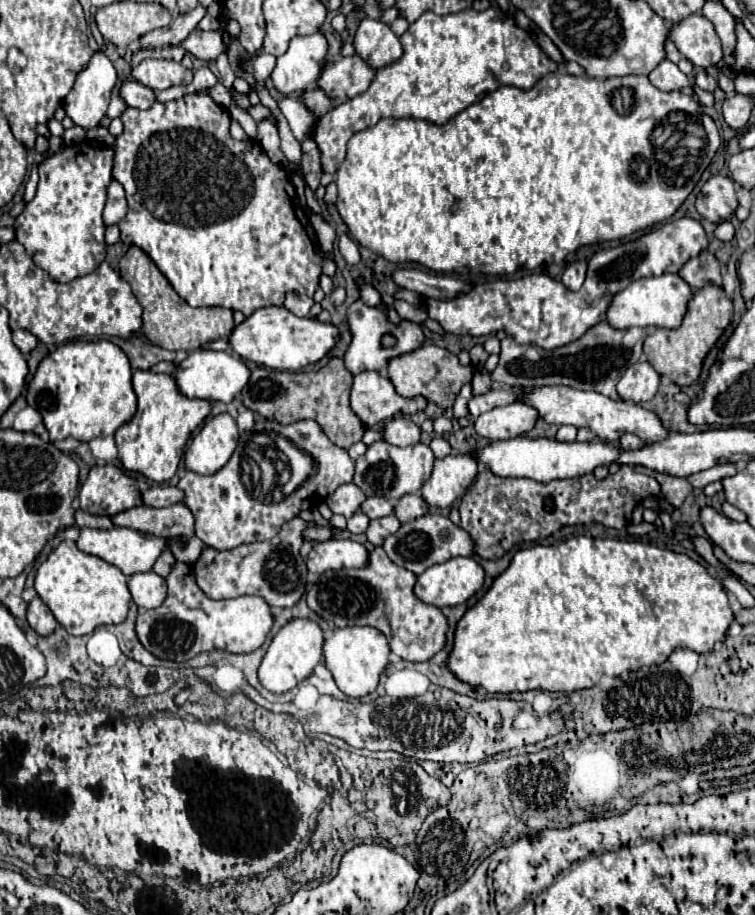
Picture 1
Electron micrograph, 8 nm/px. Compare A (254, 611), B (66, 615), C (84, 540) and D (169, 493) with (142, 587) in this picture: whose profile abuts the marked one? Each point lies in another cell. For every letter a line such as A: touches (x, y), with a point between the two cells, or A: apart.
A: touches (162, 601)
B: touches (128, 588)
C: touches (139, 572)
D: apart

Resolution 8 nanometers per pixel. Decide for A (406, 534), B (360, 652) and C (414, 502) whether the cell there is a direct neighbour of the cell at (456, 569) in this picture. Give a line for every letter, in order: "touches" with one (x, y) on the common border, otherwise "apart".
A: touches (444, 562)
B: apart
C: apart

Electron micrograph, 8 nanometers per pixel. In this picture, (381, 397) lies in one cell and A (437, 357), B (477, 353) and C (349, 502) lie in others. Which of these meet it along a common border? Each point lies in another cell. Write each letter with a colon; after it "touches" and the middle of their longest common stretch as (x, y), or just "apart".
A: touches (401, 394)
B: apart
C: apart

